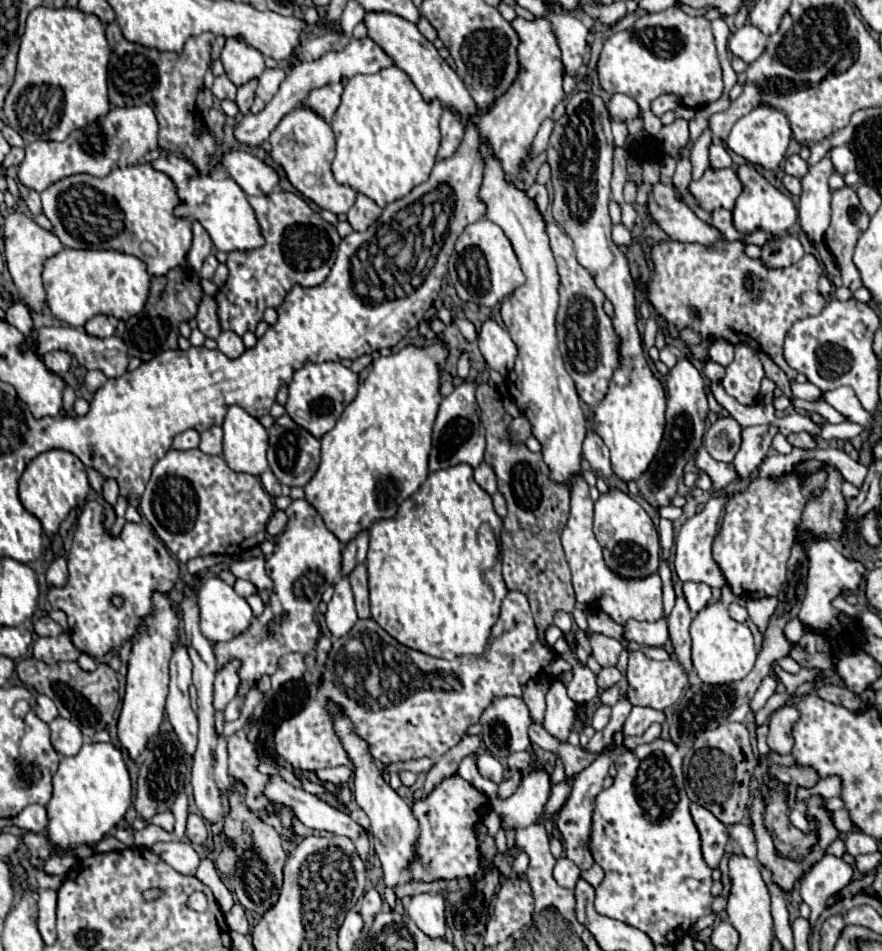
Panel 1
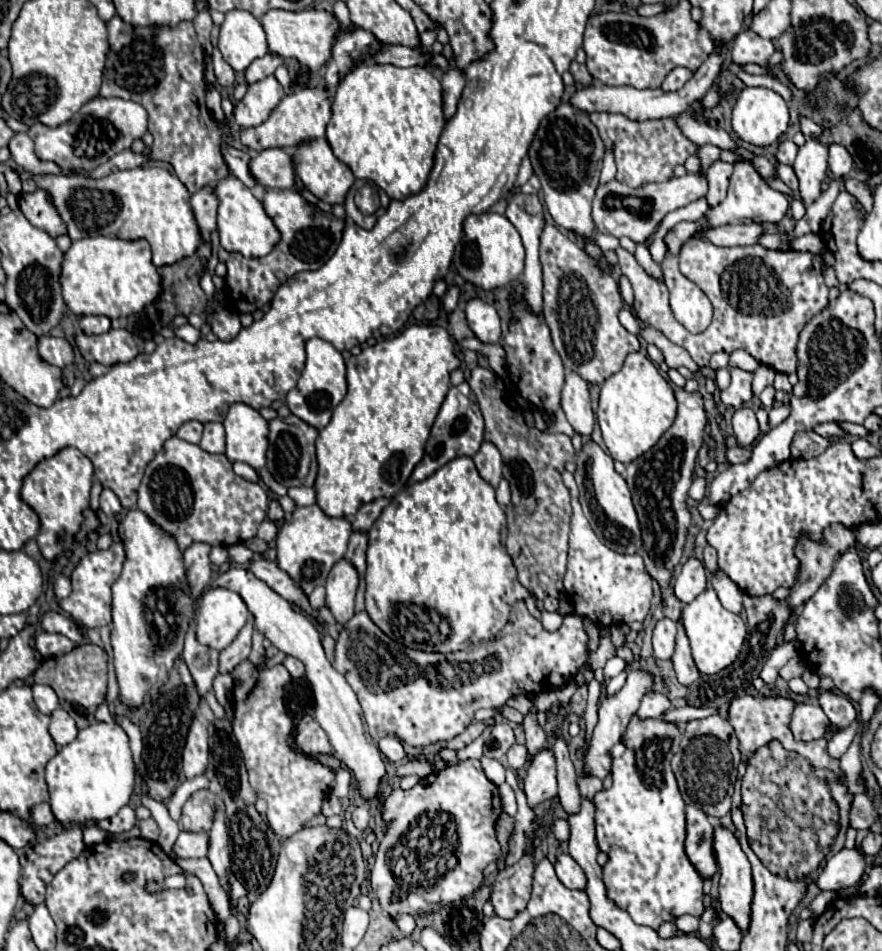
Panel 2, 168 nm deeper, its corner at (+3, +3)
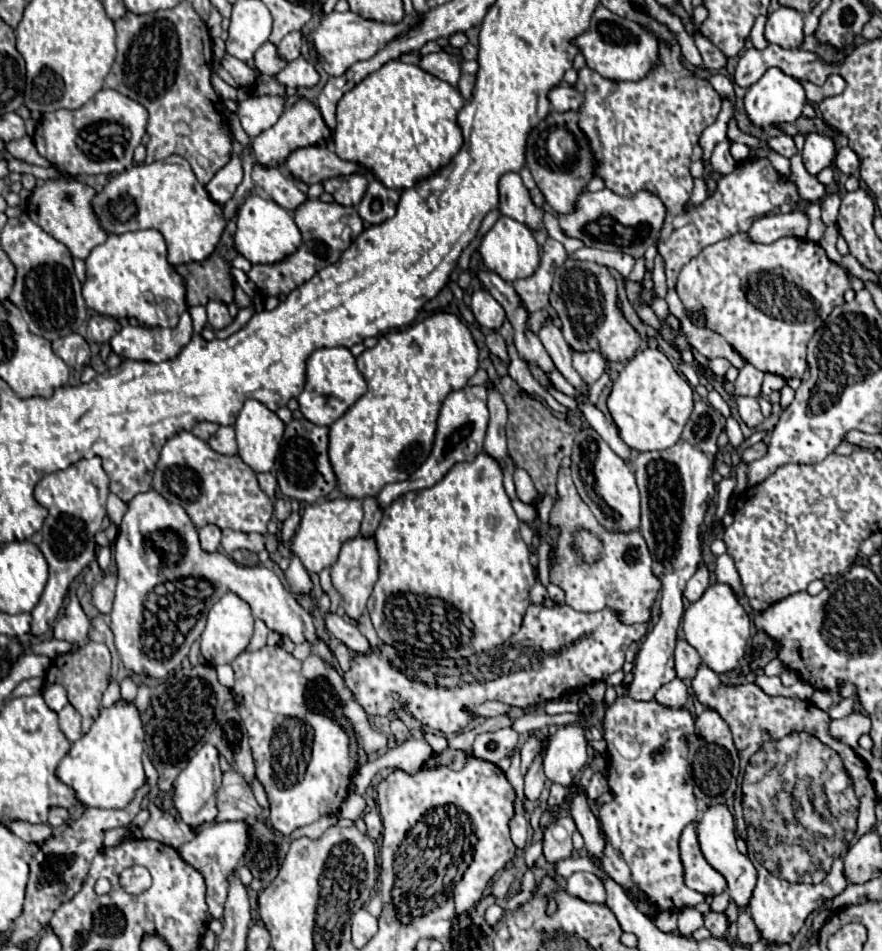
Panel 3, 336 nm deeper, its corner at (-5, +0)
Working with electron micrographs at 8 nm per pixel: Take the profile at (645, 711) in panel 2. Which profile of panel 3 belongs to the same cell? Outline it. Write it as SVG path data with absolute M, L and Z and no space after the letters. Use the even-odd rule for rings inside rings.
M676 677L674 681L662 685L658 691L656 691L656 701L664 707L670 707L670 709L682 709L684 703L688 699L688 691L686 691L686 685Z

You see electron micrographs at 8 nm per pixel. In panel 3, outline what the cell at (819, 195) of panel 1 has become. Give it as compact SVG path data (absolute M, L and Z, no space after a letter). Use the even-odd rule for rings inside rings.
M818 133L806 135L802 159L804 159L804 167L810 175L816 177L822 169L830 167L834 157L836 157L836 147L834 147L834 141L830 137L818 135Z

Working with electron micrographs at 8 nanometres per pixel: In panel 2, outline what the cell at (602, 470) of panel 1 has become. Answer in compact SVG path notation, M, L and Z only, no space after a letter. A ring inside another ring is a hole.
M566 372L560 404L572 428L582 436L590 436L594 426L594 414L590 408L590 384L586 384L586 380L582 380L582 376L576 372Z

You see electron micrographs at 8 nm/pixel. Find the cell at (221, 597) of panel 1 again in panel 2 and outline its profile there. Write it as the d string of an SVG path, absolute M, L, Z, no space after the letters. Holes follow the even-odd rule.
M226 588L206 590L200 608L196 612L196 638L200 644L224 650L248 620L248 608L244 600Z

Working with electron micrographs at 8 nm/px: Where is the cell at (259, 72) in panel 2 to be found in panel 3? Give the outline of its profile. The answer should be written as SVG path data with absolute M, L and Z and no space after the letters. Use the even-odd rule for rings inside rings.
M292 31L288 33L280 45L278 45L278 55L284 59L284 61L294 61L300 57L300 49L302 49L302 33L300 31Z

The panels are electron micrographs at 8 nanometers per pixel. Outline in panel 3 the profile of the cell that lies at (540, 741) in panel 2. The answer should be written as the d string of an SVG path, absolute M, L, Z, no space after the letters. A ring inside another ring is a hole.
M540 751L524 777L524 793L526 793L528 801L536 801L540 797L544 781L546 781L546 775L544 775L544 767L542 767L542 751Z

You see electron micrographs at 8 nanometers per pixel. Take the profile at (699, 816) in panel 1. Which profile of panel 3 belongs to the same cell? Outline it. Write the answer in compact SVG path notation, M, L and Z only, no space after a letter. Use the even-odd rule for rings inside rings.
M690 823L682 831L680 839L682 865L686 867L686 885L702 895L718 895L726 889L726 879L704 859L698 845L696 823Z

